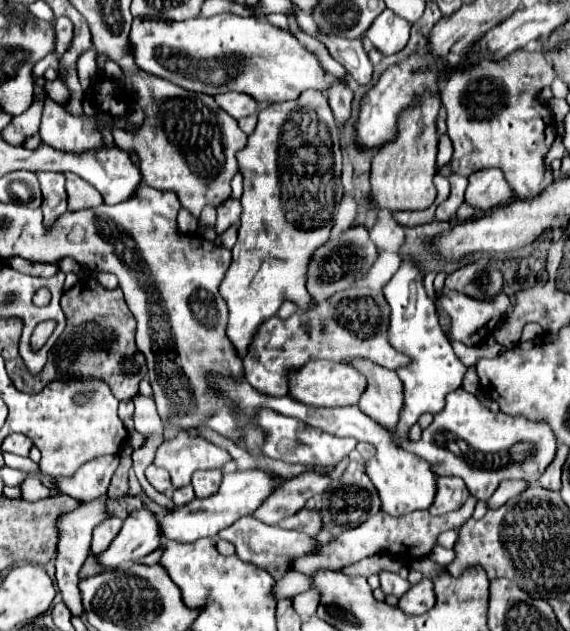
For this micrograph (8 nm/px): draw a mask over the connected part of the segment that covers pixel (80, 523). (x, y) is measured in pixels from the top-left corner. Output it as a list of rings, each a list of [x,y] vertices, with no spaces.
[[[100,497],[96,501],[90,503],[82,503],[76,511],[62,515],[60,523],[58,523],[58,531],[60,531],[60,541],[58,541],[58,557],[56,557],[56,583],[60,587],[60,593],[64,597],[64,603],[68,605],[68,609],[72,611],[72,615],[82,615],[82,601],[80,601],[80,569],[90,553],[90,535],[92,529],[106,519],[106,497]]]

